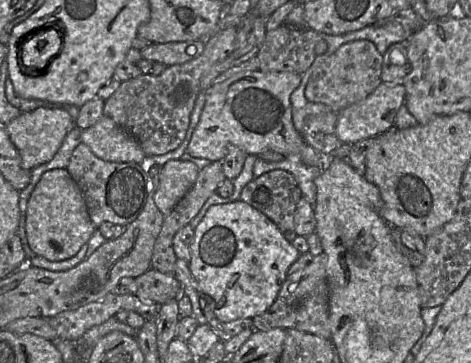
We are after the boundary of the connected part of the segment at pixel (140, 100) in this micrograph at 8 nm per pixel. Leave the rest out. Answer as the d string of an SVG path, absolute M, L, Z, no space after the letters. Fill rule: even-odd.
M236 27L214 32L205 39L203 53L184 64L172 65L158 76L144 75L122 82L105 101L103 116L113 119L139 143L147 157L163 155L176 149L184 140L190 116L201 91L202 76L235 50Z

